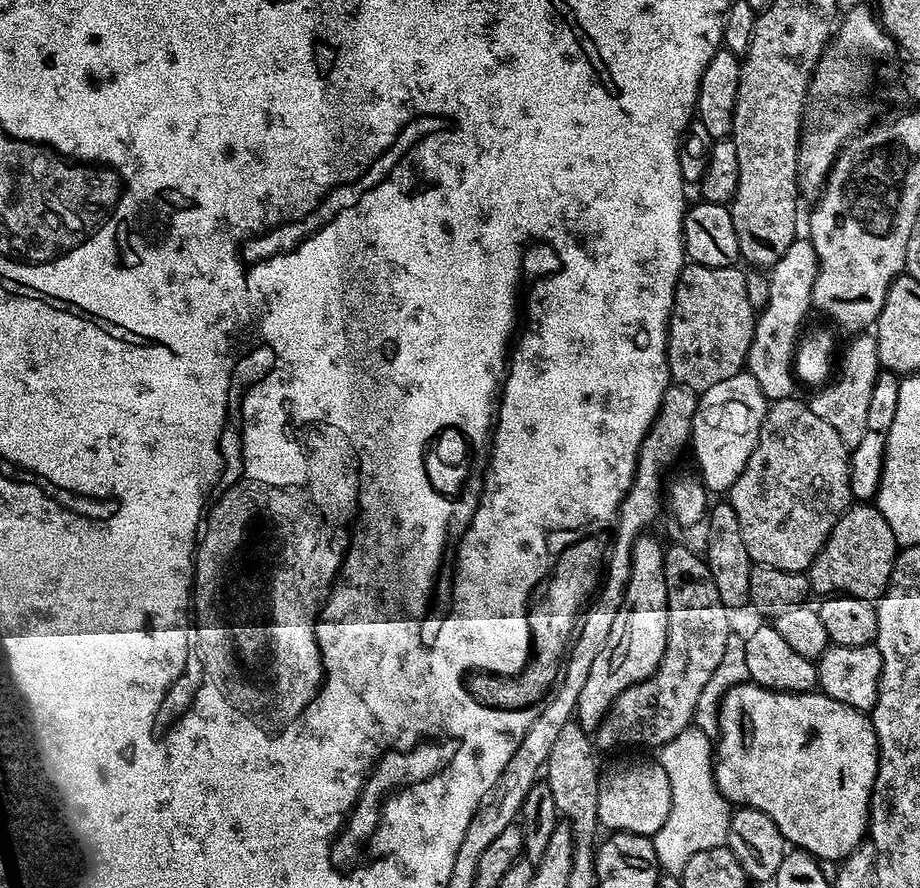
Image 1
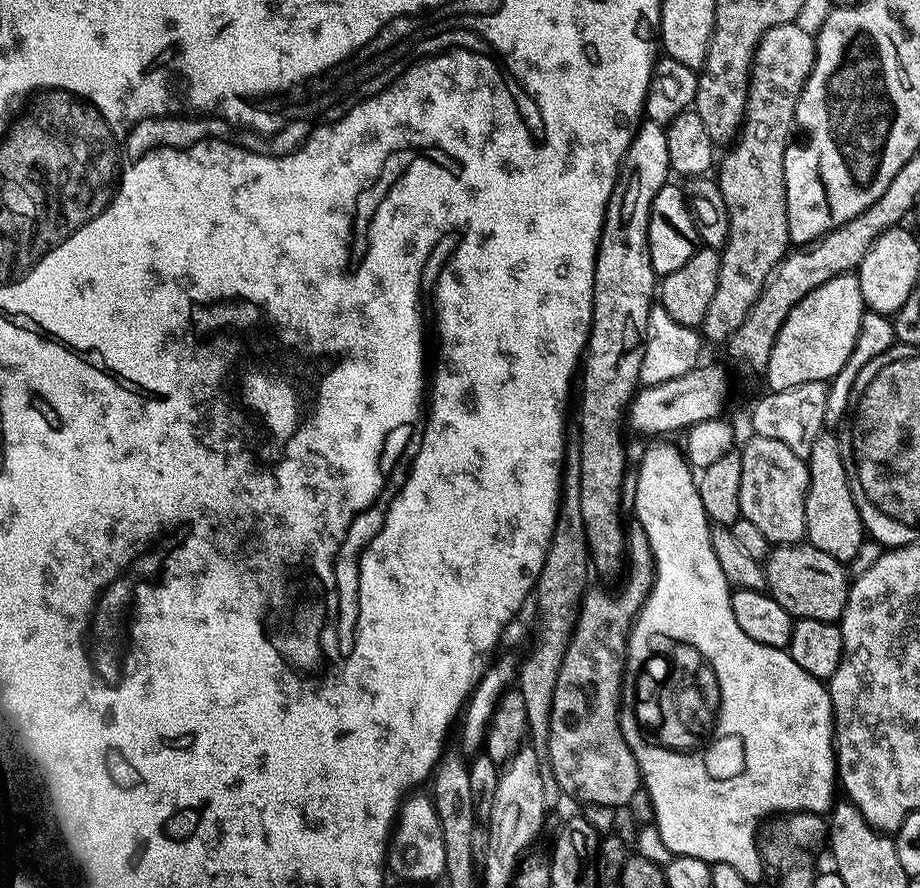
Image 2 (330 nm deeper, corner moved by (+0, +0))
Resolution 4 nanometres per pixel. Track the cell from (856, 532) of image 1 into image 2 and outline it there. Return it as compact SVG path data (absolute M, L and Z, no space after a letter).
M822 434L814 442L814 450L806 457L808 465L808 493L806 494L806 526L804 535L807 543L830 554L839 564L847 565L863 546L866 533L858 514L858 506L848 485L844 459L840 453L840 441L835 435Z

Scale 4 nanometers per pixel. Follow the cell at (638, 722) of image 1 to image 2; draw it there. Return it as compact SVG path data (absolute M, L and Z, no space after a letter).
M632 526L626 532L626 572L628 568L628 577L624 580L624 585L617 592L603 592L600 588L589 587L585 591L582 602L580 603L580 613L576 619L576 625L572 631L572 637L568 640L566 654L562 658L562 666L558 670L558 680L554 682L554 700L550 706L550 722L548 723L548 750L546 753L547 767L551 768L556 784L565 797L577 796L581 800L581 805L597 804L606 806L615 810L622 809L623 804L628 804L636 796L636 791L641 791L640 771L638 764L634 762L634 756L627 742L624 741L624 735L620 730L620 682L624 674L624 649L628 647L628 633L632 630L632 621L640 614L640 607L644 605L644 600L648 592L652 589L652 577L654 575L654 565L652 563L652 551L648 545L646 534L638 526Z

